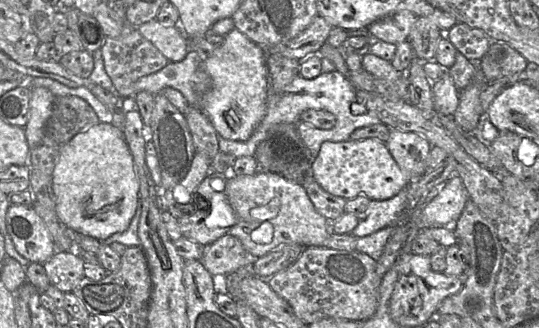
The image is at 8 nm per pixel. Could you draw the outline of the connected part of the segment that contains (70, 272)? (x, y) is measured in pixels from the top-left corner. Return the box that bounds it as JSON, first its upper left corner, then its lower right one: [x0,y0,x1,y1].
[43,250,85,293]

